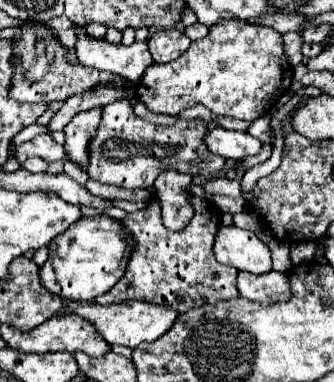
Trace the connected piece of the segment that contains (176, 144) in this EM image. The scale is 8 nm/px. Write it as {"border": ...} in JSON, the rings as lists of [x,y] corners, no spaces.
{"border":[[[136,86],[129,89],[127,100],[103,106],[103,118],[101,118],[99,130],[89,144],[89,164],[87,164],[89,178],[103,182],[103,184],[123,186],[123,188],[149,188],[149,186],[153,186],[157,174],[163,170],[169,170],[169,168],[173,168],[177,172],[187,172],[191,176],[199,174],[205,178],[213,178],[223,168],[225,160],[203,148],[203,136],[207,134],[207,124],[203,120],[179,120],[173,126],[159,126],[159,124],[145,122],[139,116],[135,116],[133,108],[131,108],[131,100],[136,98],[135,90]]]}

